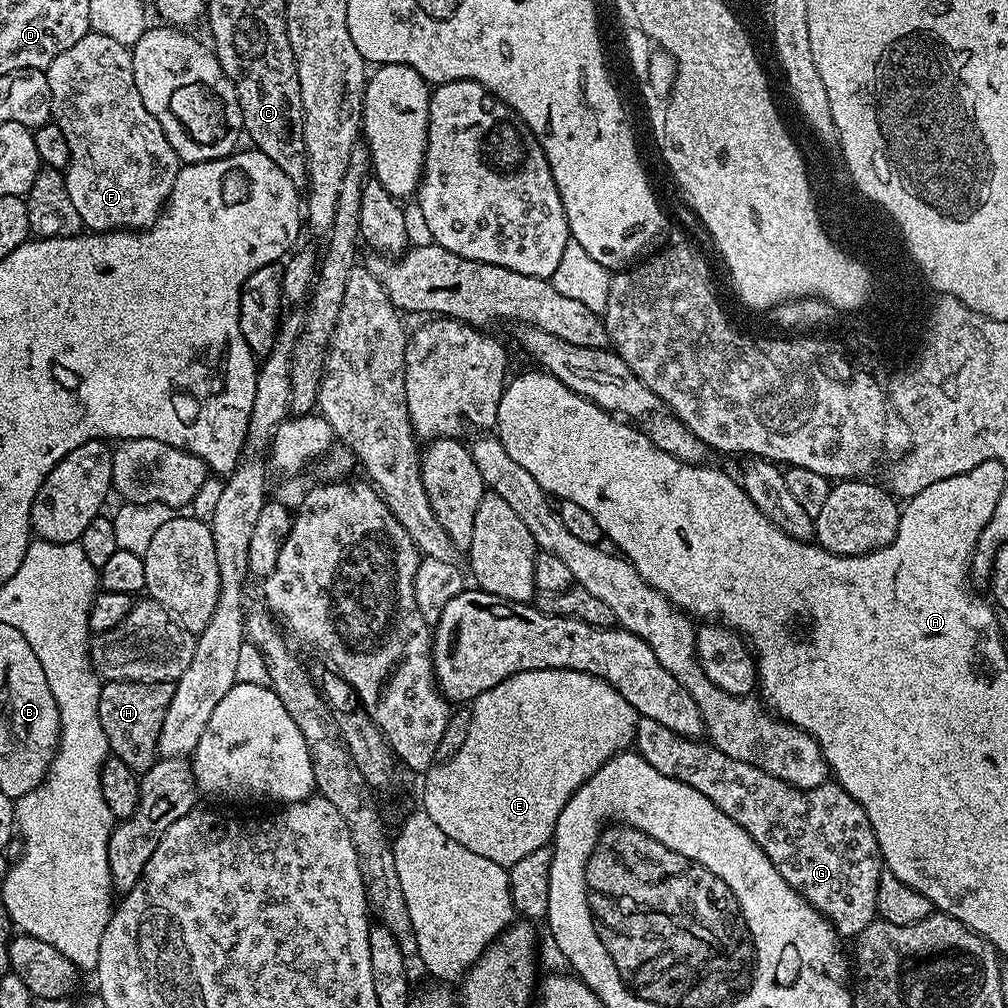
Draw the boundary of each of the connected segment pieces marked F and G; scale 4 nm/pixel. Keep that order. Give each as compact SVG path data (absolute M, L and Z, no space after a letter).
M89 30L70 46L70 50L62 50L46 71L50 82L52 120L70 146L70 162L63 169L66 194L70 194L74 210L78 210L81 225L92 234L148 228L167 204L182 161L174 146L166 142L158 118L142 106L142 94L138 94L138 86L134 86L131 51L114 42L114 38L106 38L106 34Z
M645 716L639 717L636 722L635 751L640 753L658 774L666 774L666 778L680 780L686 786L694 786L722 814L734 818L754 842L774 862L774 870L786 878L790 887L802 894L806 902L810 902L836 930L841 938L855 938L860 935L872 920L877 919L876 903L878 902L878 878L882 871L882 857L878 838L874 838L874 826L870 826L870 818L866 818L866 810L838 783L825 782L813 788L795 788L762 770L749 764L739 764L732 761L730 754L718 750L710 742L701 742L696 738L686 736L675 737L662 726L662 722L653 722Z

